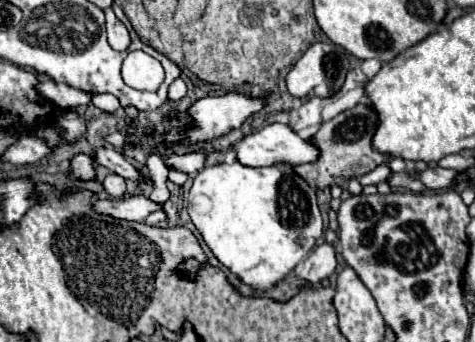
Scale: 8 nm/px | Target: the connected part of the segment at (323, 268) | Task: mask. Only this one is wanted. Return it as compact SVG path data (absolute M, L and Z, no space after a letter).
M321 244L309 252L309 256L297 264L295 274L303 284L317 286L325 278L331 276L331 272L337 266L335 248L331 244Z

